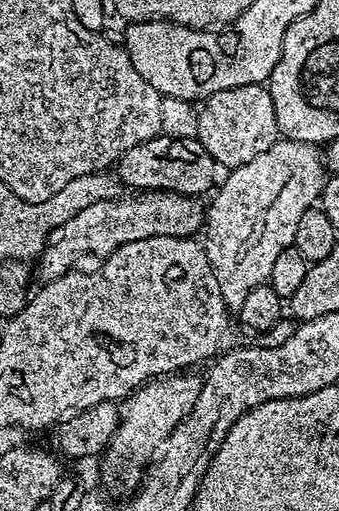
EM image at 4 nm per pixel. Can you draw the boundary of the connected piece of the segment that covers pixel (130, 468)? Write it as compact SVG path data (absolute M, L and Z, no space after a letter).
M167 374L147 380L125 401L118 429L112 434L105 452L101 453L102 480L114 492L133 494L138 491L148 465L159 455L167 438L180 426L200 398L203 377L190 374Z

